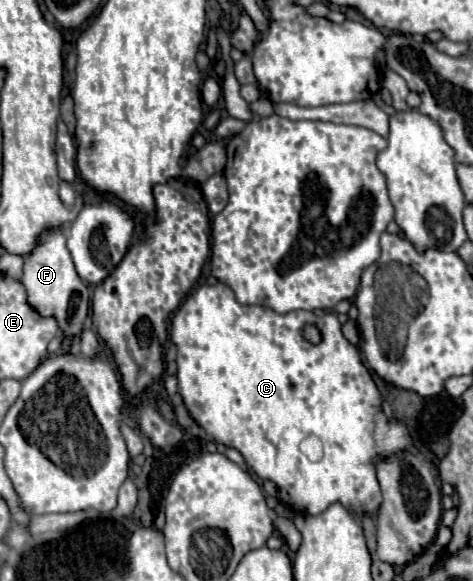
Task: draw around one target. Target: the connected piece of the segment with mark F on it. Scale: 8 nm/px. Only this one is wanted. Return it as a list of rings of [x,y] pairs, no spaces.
[[[48,230],[40,236],[36,250],[24,260],[22,284],[26,288],[26,298],[32,310],[36,310],[36,314],[40,314],[42,318],[54,318],[58,322],[60,332],[64,334],[64,340],[80,336],[88,316],[90,290],[72,266],[72,258],[68,254],[62,230]]]

